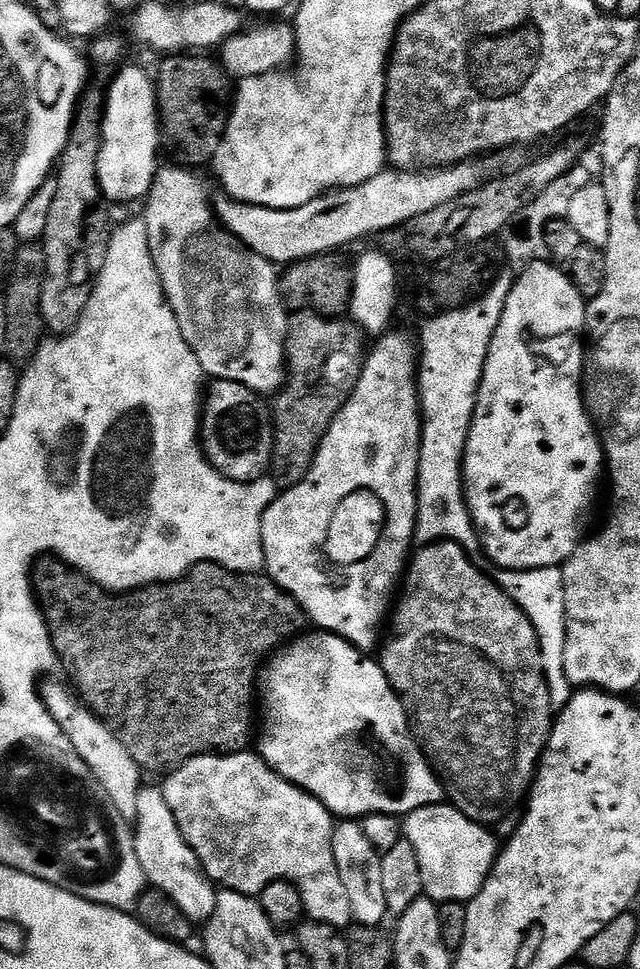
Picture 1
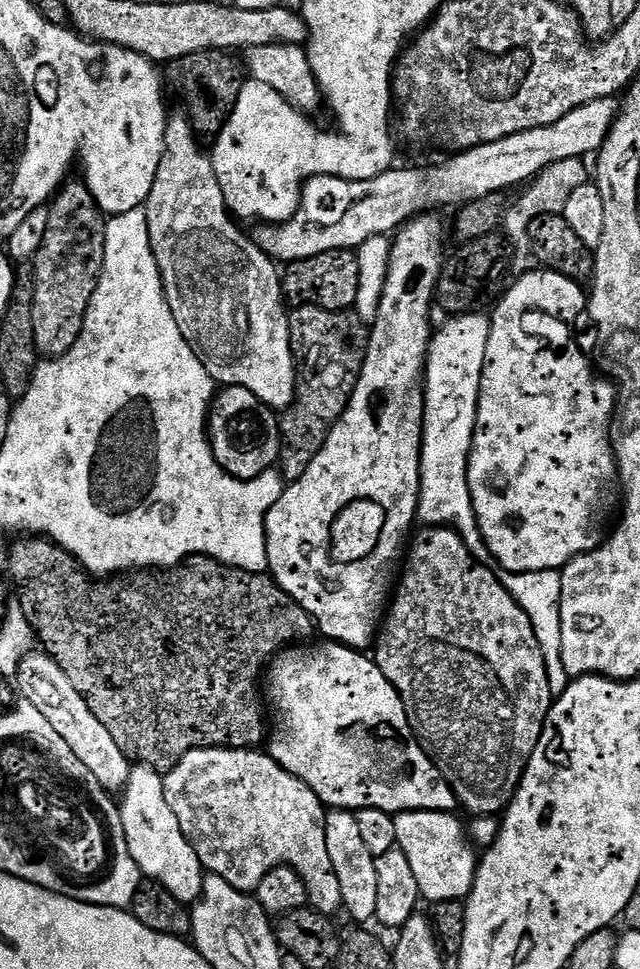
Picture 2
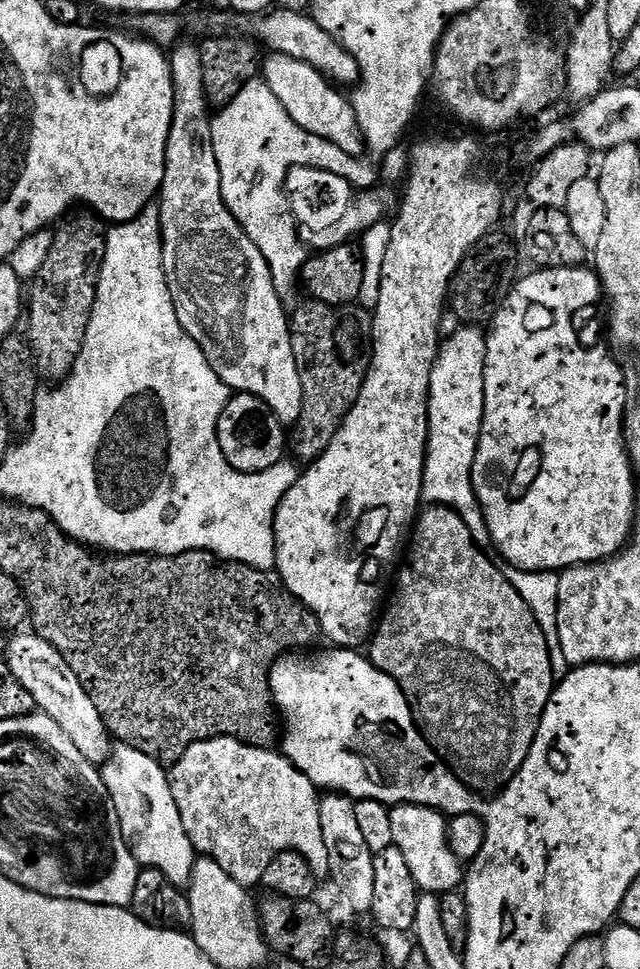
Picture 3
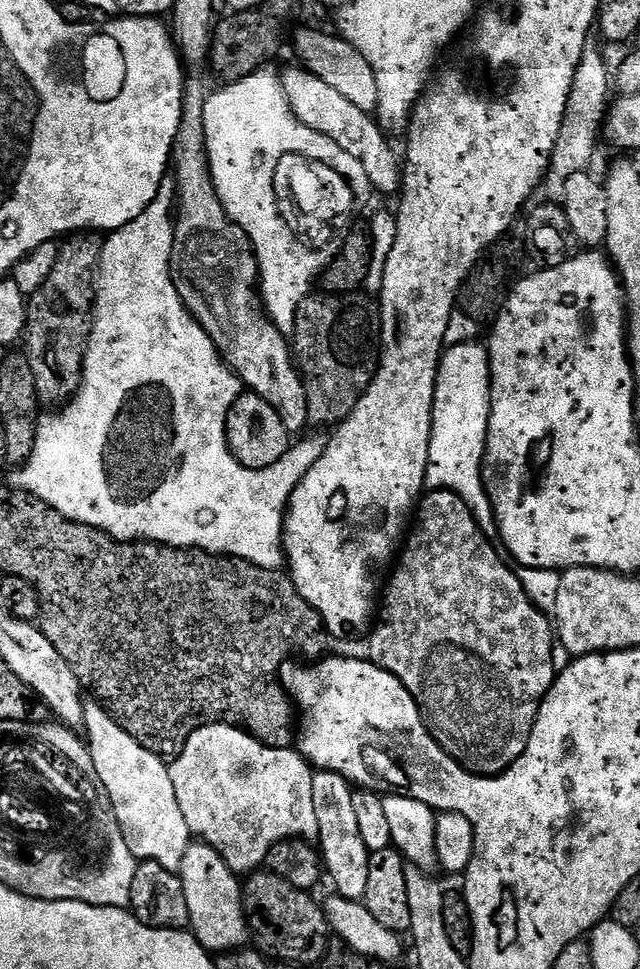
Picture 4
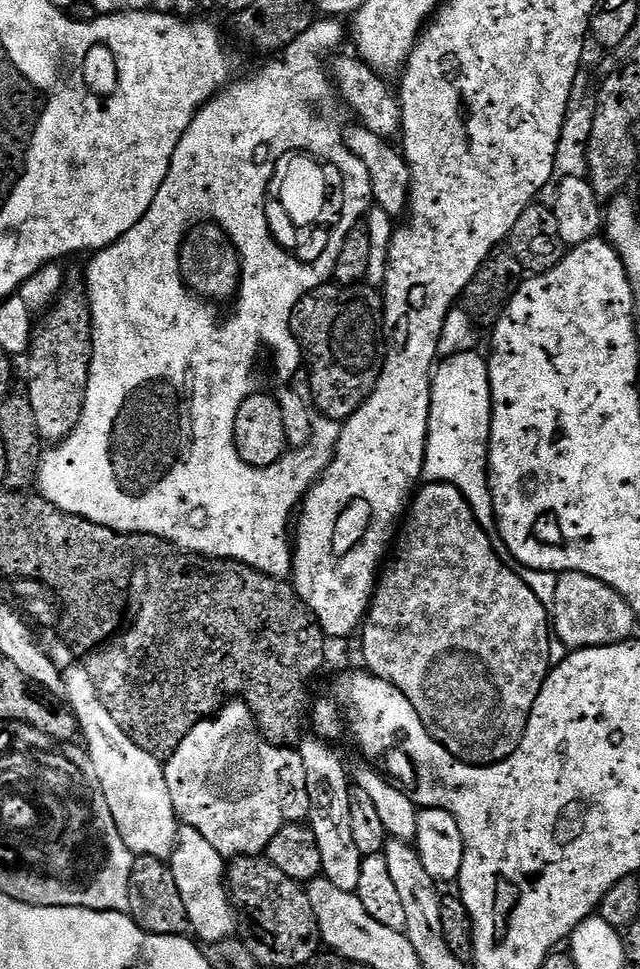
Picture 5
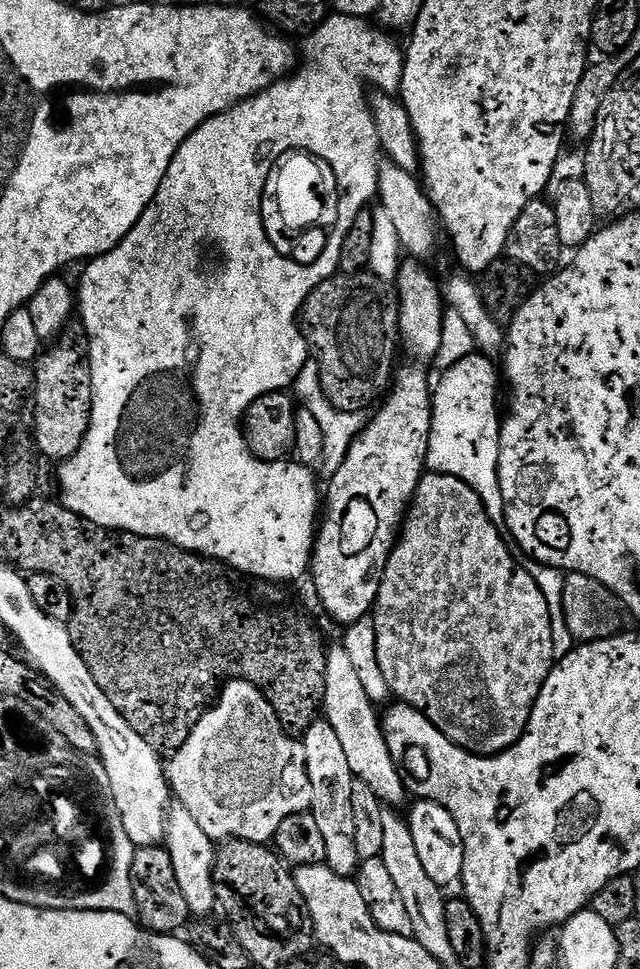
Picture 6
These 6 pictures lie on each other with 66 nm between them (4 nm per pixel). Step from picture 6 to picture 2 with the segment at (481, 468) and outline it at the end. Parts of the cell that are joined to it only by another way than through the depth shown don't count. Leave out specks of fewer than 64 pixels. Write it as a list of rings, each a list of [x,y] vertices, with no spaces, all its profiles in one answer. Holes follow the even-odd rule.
[[[460,314],[449,324],[444,324],[435,329],[432,337],[432,344],[428,347],[428,366],[424,374],[424,445],[420,451],[420,501],[416,507],[416,514],[419,523],[424,526],[447,526],[453,528],[465,542],[468,548],[474,554],[480,554],[485,551],[484,539],[480,533],[480,527],[476,521],[474,514],[474,502],[470,498],[470,486],[468,485],[468,459],[472,453],[472,439],[474,438],[474,430],[476,429],[476,411],[478,410],[478,398],[480,397],[480,383],[482,382],[482,370],[486,362],[486,342],[490,338],[490,330],[492,329],[491,319],[487,315],[481,314]]]

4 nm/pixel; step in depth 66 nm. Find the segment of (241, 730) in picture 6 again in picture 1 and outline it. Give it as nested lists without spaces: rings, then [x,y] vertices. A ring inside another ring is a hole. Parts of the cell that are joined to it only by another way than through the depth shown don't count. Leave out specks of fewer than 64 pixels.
[[[251,751],[233,752],[231,754],[205,754],[195,756],[193,760],[185,760],[175,770],[167,773],[165,784],[162,784],[162,791],[166,798],[166,806],[170,806],[170,814],[174,814],[174,822],[182,830],[184,840],[194,850],[198,862],[203,866],[204,873],[209,880],[221,889],[246,894],[253,898],[259,897],[260,891],[270,882],[275,880],[288,880],[296,885],[298,894],[302,894],[304,903],[304,915],[309,921],[326,926],[344,930],[353,923],[352,911],[350,910],[350,898],[346,898],[346,886],[342,886],[342,874],[338,874],[338,866],[334,862],[334,850],[332,849],[332,830],[334,827],[334,817],[328,811],[328,807],[321,800],[314,799],[309,792],[303,790],[296,784],[291,784],[289,780],[283,780],[278,773],[273,772],[266,761],[260,759],[259,755]]]

